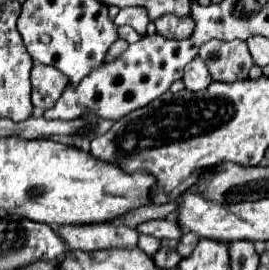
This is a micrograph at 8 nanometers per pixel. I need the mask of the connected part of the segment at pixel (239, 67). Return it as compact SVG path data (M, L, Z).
M209 40L199 46L199 58L207 64L207 70L217 82L237 82L249 76L253 56L243 40Z

